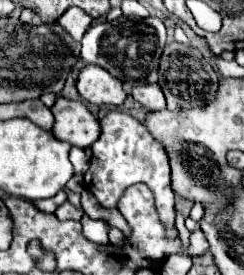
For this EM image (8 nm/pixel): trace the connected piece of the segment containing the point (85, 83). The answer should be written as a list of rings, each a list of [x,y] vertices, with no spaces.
[[[86,65],[80,71],[76,89],[84,101],[94,105],[122,105],[126,99],[122,81],[110,77],[110,73],[96,65]]]

